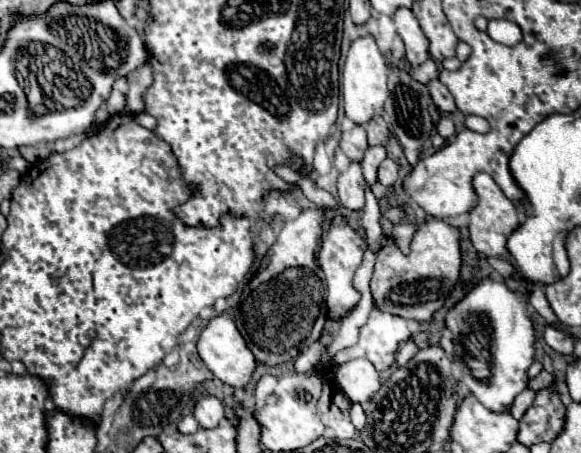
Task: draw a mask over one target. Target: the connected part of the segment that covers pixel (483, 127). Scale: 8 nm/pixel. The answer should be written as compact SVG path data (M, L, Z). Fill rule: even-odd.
M467 116L465 118L465 124L469 130L475 130L475 132L489 132L489 124L485 118L481 116Z

